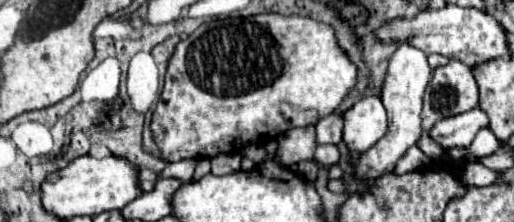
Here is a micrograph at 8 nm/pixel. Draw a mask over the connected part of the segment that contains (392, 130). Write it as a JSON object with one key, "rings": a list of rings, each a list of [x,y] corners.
{"rings":[[[400,42],[394,56],[390,58],[388,64],[388,74],[386,80],[382,84],[382,104],[386,108],[388,114],[388,132],[384,134],[384,138],[380,138],[366,154],[350,156],[350,164],[354,166],[354,174],[358,180],[364,178],[378,178],[382,174],[392,172],[396,160],[410,148],[416,144],[418,136],[420,136],[420,112],[422,112],[422,96],[426,86],[430,84],[432,78],[432,68],[428,64],[428,56],[410,46],[408,42]]]}

